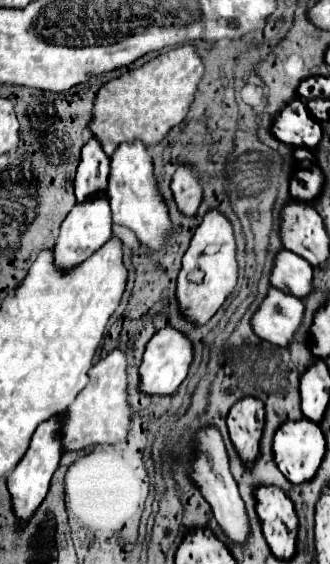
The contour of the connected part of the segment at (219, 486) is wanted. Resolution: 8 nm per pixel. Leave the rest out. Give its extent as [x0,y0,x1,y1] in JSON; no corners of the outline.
[192,426,250,548]

